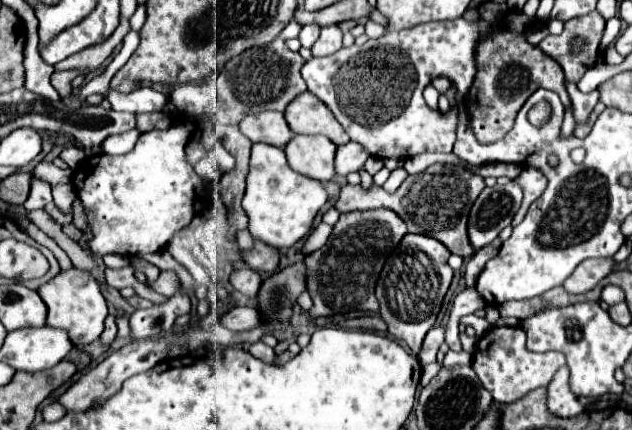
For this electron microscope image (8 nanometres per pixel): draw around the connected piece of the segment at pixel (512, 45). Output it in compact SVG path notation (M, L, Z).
M501 29L491 33L491 37L483 37L479 49L475 49L475 65L475 81L469 93L465 95L463 105L471 117L471 129L475 131L477 141L483 145L499 141L511 129L517 111L539 87L555 91L565 107L571 103L563 87L565 75L559 63L545 55L539 47L529 45L525 35L507 33L507 29Z

